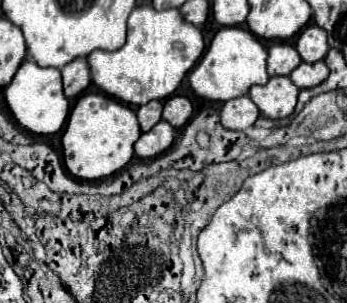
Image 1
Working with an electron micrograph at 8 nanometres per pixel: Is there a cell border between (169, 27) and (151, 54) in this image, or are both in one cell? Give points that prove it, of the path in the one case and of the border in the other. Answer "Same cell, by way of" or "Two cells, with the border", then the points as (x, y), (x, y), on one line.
Same cell, by way of (162, 43)

